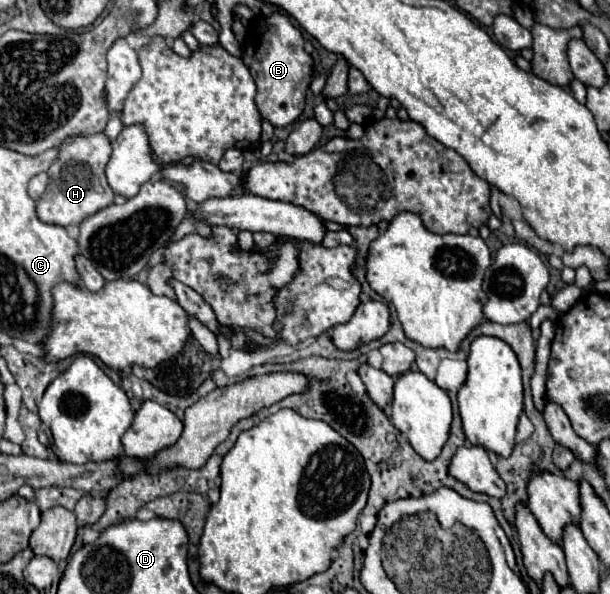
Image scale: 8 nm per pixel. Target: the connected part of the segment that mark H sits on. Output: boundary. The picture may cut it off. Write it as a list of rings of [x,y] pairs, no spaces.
[[[105,134],[73,136],[59,146],[59,158],[49,168],[49,184],[45,194],[37,200],[37,218],[47,224],[69,226],[81,224],[81,218],[89,218],[97,210],[109,206],[115,198],[105,180],[105,164],[111,158],[111,142]]]

